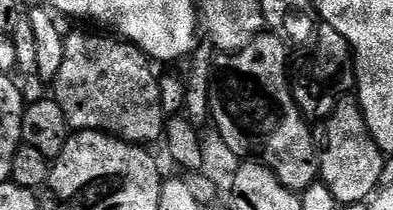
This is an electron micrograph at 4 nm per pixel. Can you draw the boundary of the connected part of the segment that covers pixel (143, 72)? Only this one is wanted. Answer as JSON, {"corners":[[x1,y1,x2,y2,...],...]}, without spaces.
{"corners":[[70,32,65,38,63,67,59,67,59,75,51,82,51,89,52,92,53,89,57,92,54,93,55,99,59,107,63,107,63,115,70,130,96,129,98,133,107,133,111,137,119,137,122,141,142,147,148,146,148,141,160,142,167,124,167,114,161,106,158,74,153,74,154,66,150,58,136,45,131,45,124,39,109,37,100,37,97,33]]}

